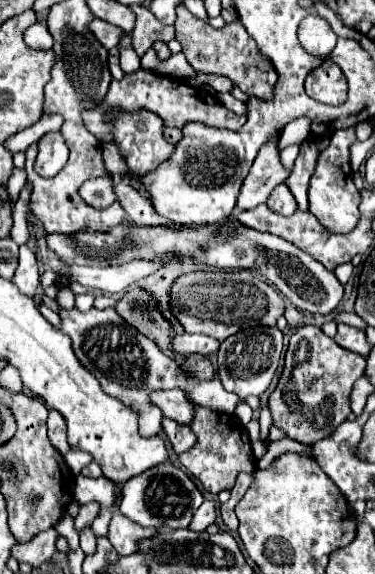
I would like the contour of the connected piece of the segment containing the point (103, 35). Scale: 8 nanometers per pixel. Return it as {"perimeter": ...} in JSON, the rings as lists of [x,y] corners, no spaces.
{"perimeter":[[[92,19],[86,29],[88,29],[106,49],[116,47],[116,45],[124,39],[124,33],[122,33],[118,27],[112,27],[110,23],[104,23],[102,19]]]}

